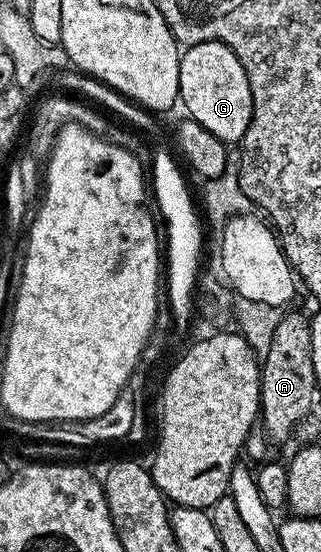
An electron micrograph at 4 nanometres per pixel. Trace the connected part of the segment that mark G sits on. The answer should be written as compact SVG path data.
M217 40L189 44L180 57L179 103L191 119L197 120L214 138L232 146L243 140L252 121L252 95L246 70L238 62L238 54Z

